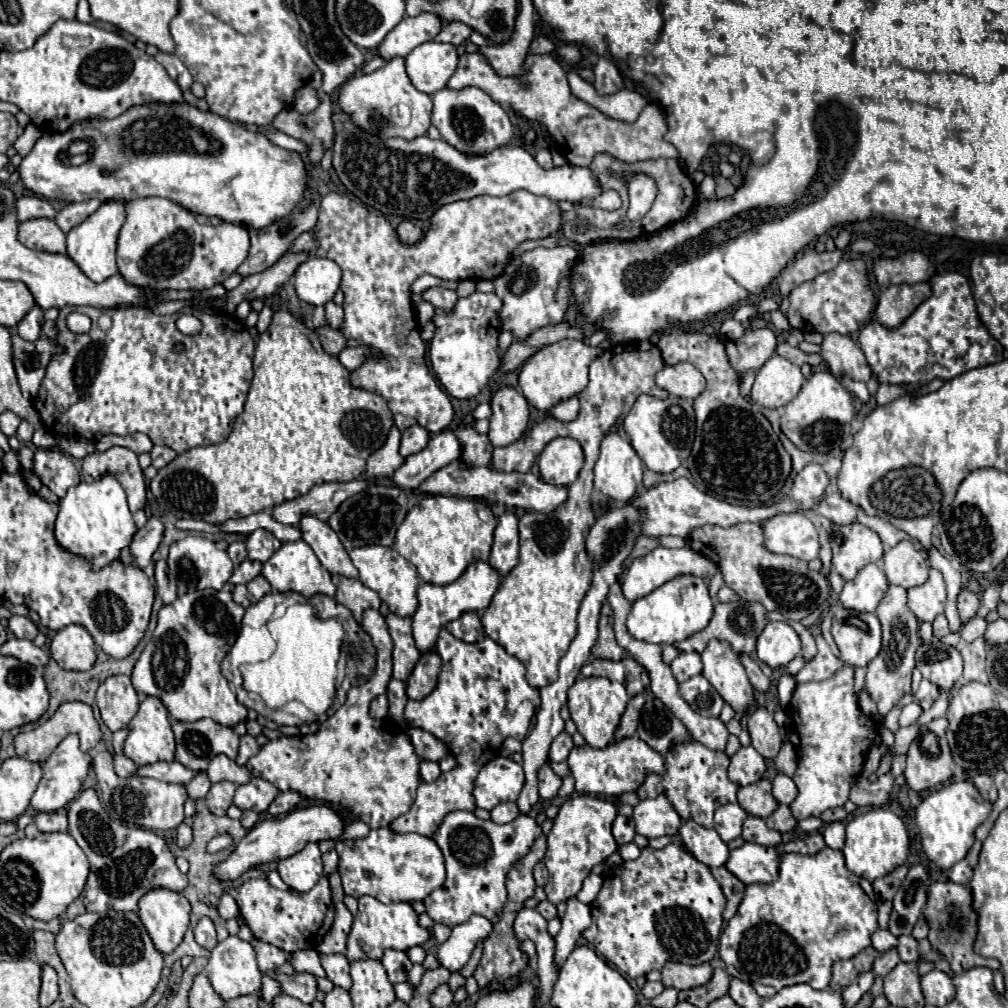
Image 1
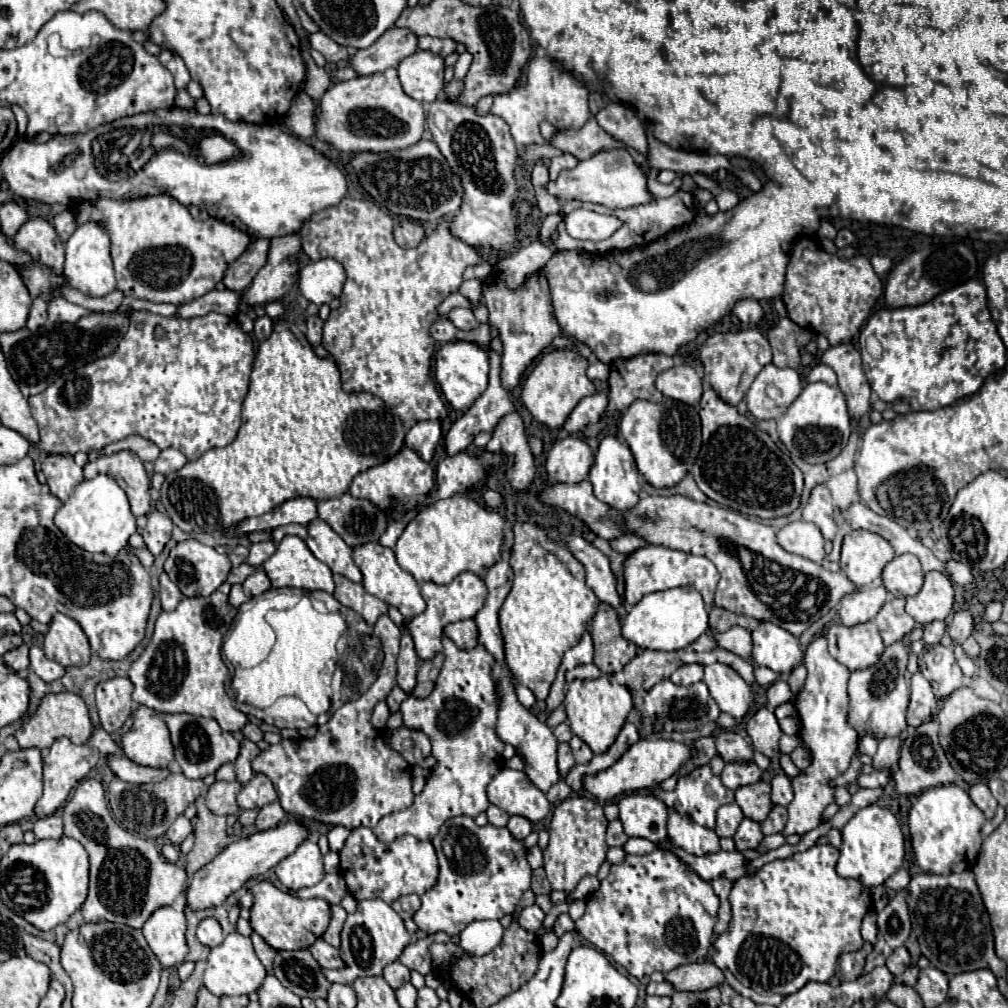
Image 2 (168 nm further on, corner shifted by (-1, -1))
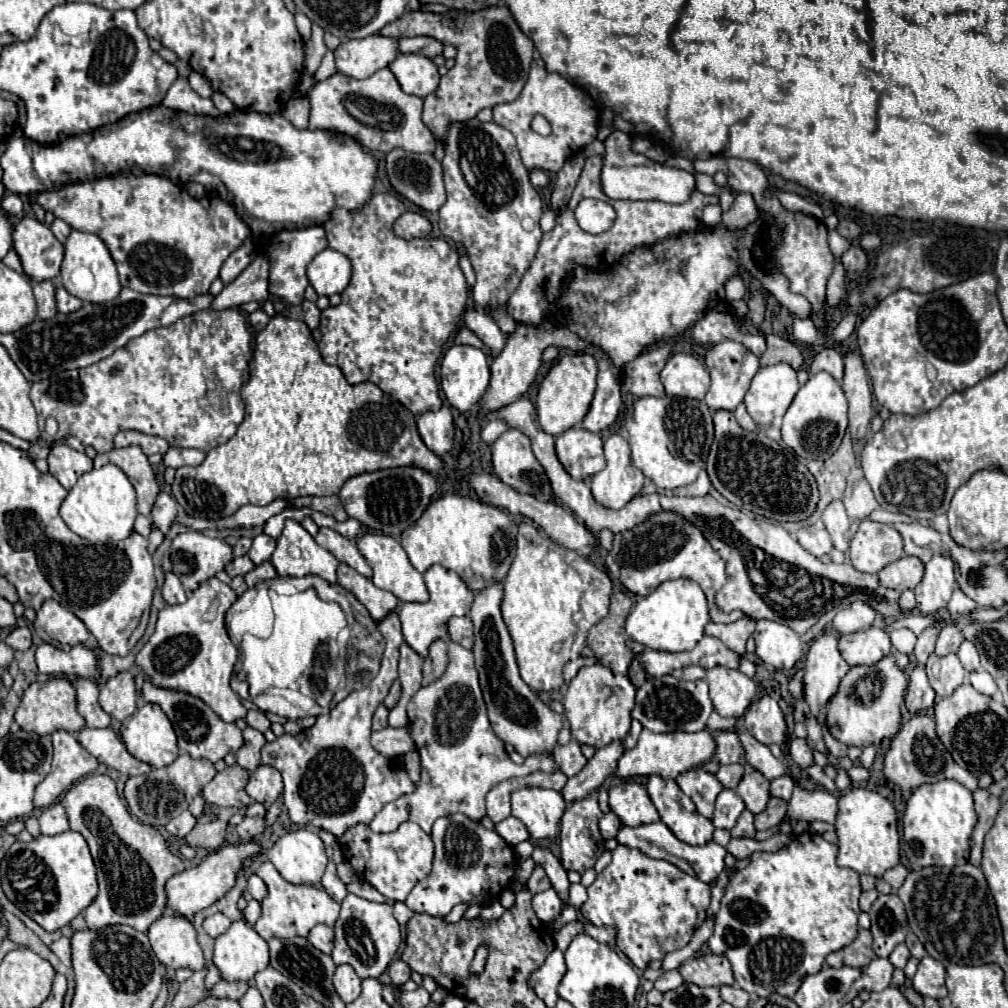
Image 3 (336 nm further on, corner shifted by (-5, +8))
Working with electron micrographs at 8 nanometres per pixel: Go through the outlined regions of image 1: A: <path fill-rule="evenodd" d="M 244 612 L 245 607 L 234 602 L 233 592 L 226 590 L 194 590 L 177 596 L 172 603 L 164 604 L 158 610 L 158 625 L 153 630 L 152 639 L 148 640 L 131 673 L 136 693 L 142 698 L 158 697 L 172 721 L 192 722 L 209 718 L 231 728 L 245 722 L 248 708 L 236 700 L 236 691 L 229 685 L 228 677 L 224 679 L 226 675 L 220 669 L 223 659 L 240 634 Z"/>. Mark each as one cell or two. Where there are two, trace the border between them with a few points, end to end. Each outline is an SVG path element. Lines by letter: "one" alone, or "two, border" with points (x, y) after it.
A: one

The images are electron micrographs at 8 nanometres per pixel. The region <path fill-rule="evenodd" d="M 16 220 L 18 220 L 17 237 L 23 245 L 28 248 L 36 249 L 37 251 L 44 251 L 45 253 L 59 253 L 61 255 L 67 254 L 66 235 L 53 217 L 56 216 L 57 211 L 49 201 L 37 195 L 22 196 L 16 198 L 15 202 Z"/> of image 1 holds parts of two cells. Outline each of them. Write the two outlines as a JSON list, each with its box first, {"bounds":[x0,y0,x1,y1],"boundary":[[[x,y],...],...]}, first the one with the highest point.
[{"bounds":[15,195,57,224],"boundary":[[[37,195],[16,198],[15,212],[18,224],[23,223],[23,221],[28,221],[29,219],[53,219],[57,213],[49,201]]]},{"bounds":[17,218,67,254],"boundary":[[[37,218],[18,225],[17,237],[28,248],[45,253],[67,254],[66,235],[53,219]]]}]

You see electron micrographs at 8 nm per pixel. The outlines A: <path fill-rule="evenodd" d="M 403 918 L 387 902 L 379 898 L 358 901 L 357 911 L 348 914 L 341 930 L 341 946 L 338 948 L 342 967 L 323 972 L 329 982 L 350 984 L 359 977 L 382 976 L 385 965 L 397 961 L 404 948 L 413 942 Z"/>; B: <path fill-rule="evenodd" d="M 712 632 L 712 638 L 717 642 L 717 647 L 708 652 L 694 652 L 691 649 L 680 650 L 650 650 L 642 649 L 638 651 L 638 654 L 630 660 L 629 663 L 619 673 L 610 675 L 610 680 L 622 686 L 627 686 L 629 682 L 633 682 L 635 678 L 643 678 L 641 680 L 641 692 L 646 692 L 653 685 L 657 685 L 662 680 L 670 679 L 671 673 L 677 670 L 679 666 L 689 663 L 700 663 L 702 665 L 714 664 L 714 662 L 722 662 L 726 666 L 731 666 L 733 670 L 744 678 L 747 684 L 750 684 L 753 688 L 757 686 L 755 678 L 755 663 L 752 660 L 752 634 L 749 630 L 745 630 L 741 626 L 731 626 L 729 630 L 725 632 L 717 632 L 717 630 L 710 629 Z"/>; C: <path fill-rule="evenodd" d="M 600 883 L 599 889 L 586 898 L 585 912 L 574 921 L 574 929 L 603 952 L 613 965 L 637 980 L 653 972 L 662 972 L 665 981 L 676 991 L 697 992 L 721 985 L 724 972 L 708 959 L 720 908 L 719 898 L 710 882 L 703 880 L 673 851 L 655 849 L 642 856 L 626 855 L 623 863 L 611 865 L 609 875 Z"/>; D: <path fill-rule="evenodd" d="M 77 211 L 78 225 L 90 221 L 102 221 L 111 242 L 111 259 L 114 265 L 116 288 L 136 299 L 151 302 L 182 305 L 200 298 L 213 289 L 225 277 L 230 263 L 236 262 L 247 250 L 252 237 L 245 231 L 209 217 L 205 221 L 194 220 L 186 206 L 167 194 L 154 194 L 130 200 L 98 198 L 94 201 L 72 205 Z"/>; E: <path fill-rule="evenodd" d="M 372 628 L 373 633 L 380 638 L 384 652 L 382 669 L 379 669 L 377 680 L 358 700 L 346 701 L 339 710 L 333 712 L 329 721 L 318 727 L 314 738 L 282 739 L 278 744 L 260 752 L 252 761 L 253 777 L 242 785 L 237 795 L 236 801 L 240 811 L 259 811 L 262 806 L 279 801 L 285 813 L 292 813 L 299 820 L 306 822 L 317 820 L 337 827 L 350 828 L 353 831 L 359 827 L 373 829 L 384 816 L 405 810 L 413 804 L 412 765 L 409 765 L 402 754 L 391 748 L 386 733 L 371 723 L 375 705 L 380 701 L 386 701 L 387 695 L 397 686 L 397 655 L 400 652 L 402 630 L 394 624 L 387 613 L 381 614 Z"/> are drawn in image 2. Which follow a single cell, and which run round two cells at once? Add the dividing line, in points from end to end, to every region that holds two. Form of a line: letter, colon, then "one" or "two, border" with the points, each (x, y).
A: one
B: two, border (717, 647), (728, 649), (738, 656), (751, 660)
C: two, border (708, 959), (678, 965), (664, 974)
D: one
E: two, border (254, 773), (262, 773), (272, 783), (278, 800)

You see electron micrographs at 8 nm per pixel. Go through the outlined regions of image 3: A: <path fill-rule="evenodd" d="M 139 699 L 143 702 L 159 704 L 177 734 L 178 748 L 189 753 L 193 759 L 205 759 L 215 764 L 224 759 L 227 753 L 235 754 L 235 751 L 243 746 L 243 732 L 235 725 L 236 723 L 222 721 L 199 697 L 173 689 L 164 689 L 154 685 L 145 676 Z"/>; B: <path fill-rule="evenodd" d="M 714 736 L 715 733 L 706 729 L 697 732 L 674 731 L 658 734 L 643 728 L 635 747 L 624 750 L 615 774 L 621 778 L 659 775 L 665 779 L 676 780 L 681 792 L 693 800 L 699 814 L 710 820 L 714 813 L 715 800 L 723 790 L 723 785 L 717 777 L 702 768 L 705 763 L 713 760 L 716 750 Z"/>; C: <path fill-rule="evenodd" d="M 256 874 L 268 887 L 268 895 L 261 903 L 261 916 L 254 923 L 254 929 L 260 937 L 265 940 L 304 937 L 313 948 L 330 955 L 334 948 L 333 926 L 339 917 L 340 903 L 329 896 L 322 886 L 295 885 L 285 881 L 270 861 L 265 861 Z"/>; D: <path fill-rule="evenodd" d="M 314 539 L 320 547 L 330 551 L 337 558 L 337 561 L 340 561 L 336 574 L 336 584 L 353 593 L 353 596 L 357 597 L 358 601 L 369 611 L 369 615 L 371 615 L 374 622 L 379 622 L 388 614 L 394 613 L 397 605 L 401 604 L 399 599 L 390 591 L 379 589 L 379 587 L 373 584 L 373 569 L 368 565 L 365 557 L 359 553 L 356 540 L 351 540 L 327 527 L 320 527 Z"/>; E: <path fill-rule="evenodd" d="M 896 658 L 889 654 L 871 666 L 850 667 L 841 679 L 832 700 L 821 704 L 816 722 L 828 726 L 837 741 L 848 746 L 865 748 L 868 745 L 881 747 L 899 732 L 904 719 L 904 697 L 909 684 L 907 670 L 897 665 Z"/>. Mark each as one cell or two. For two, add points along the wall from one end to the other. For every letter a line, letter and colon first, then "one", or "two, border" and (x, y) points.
A: one
B: two, border (701, 766), (682, 772), (675, 779)
C: two, border (332, 927), (324, 923), (318, 923), (306, 935), (306, 938)
D: two, border (340, 563), (345, 562), (371, 579)
E: one

